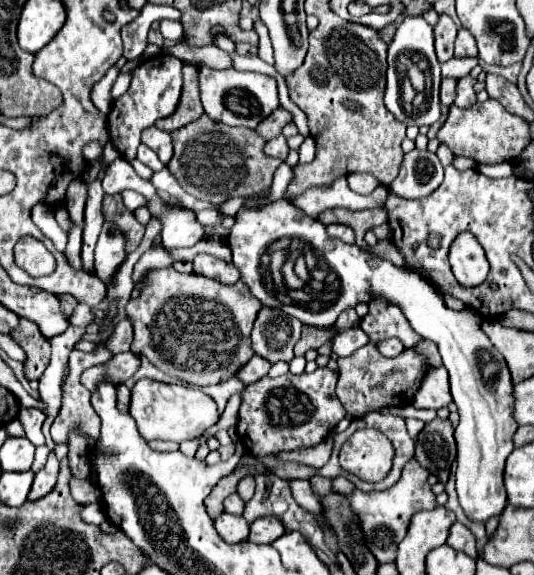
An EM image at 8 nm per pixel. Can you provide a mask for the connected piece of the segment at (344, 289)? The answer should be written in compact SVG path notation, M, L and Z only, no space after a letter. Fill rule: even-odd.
M285 199L271 201L261 207L239 209L227 243L233 251L233 263L241 273L241 281L269 309L279 309L299 319L303 325L327 329L337 321L339 313L353 309L357 303L385 299L387 303L397 305L403 311L417 335L437 343L443 365L449 371L451 395L461 417L455 429L455 475L459 503L465 515L471 521L479 523L485 523L491 517L499 517L503 513L507 505L503 469L507 457L513 451L511 437L517 429L517 423L509 417L509 409L513 407L513 383L505 359L501 357L501 353L497 353L497 349L481 329L481 315L467 307L461 311L447 307L437 289L415 271L397 267L373 251L365 251L357 245L347 245L343 241L331 239L325 233L325 225L321 221L311 219ZM293 243L299 245L295 249L301 249L303 255L315 255L317 271L313 269L311 277L315 279L315 273L321 271L321 279L317 279L319 287L303 287L293 291L283 283L281 267L287 261L287 253ZM493 363L497 371L493 371Z

